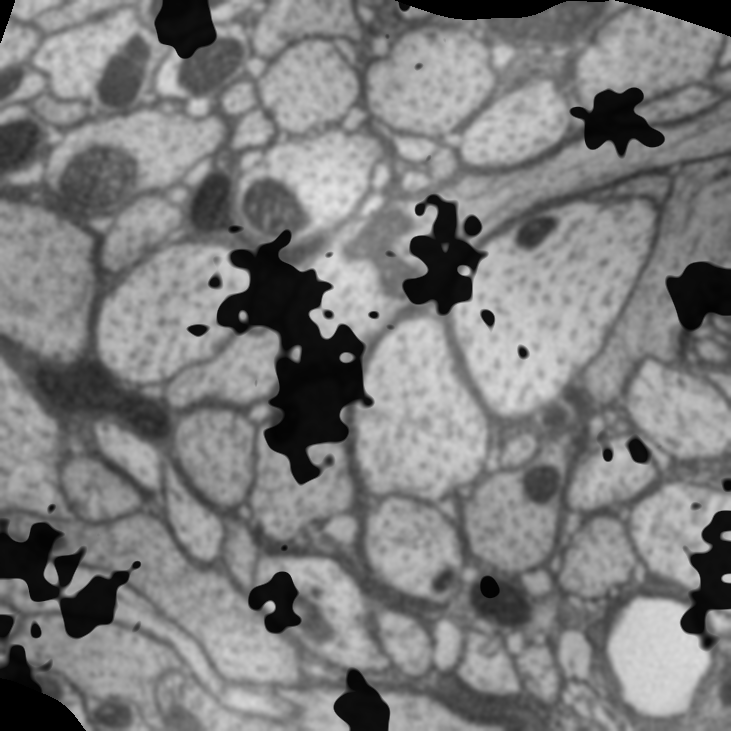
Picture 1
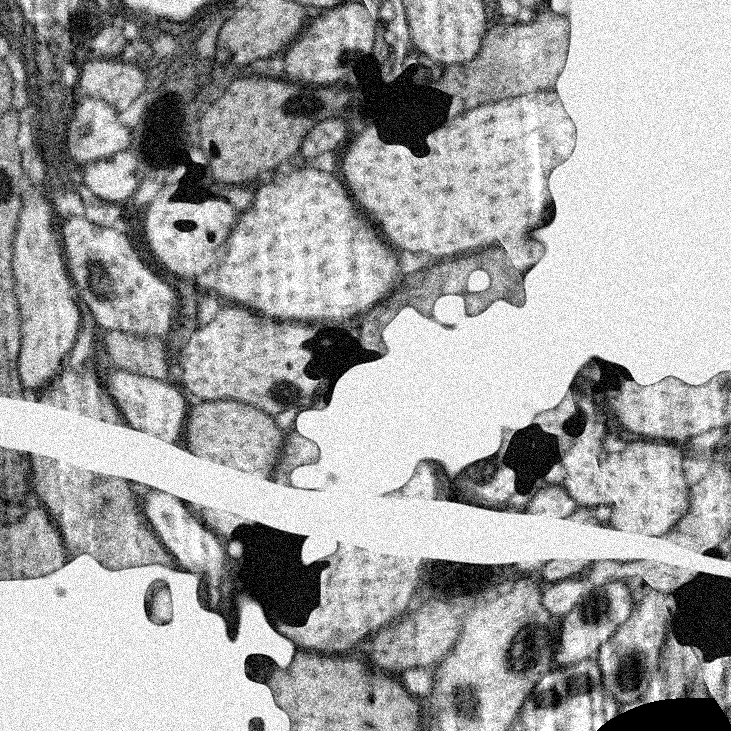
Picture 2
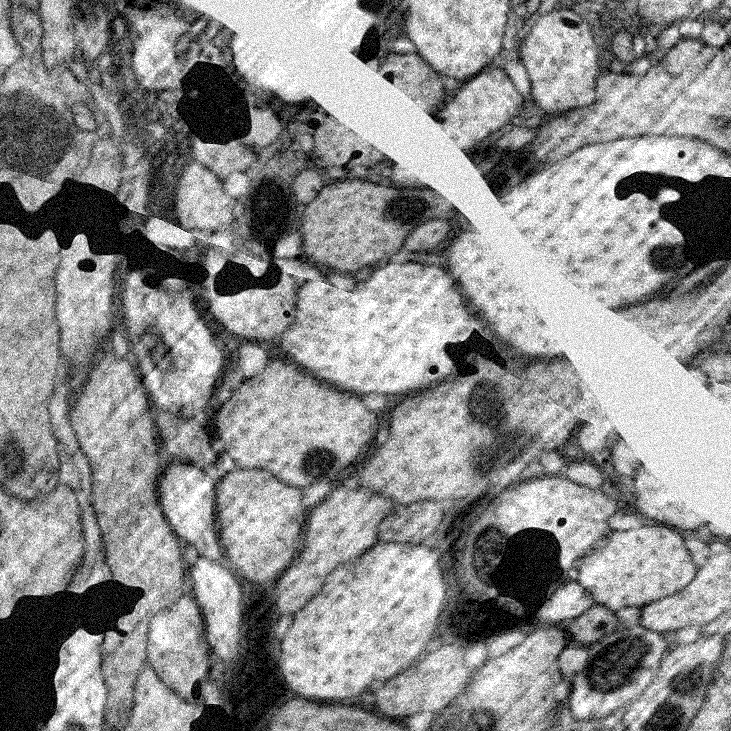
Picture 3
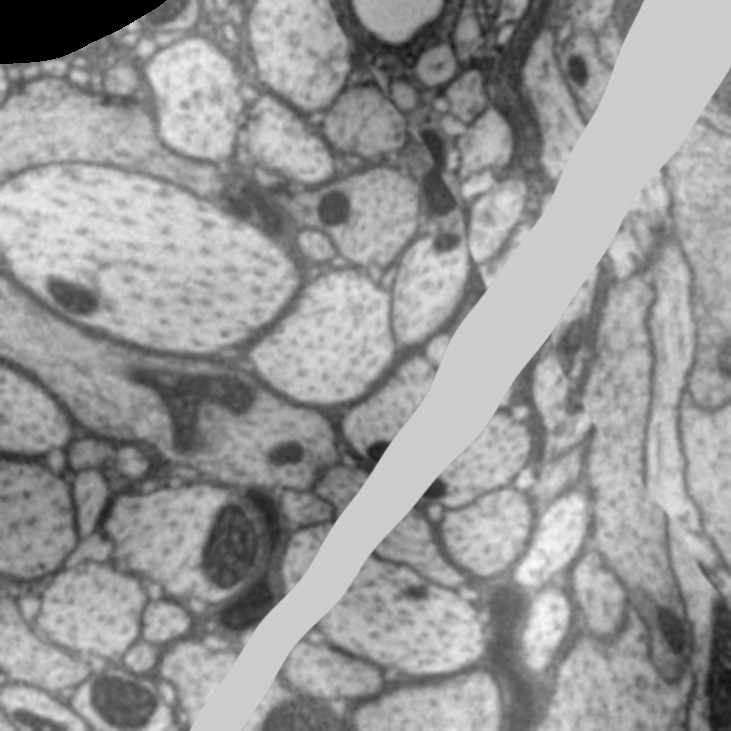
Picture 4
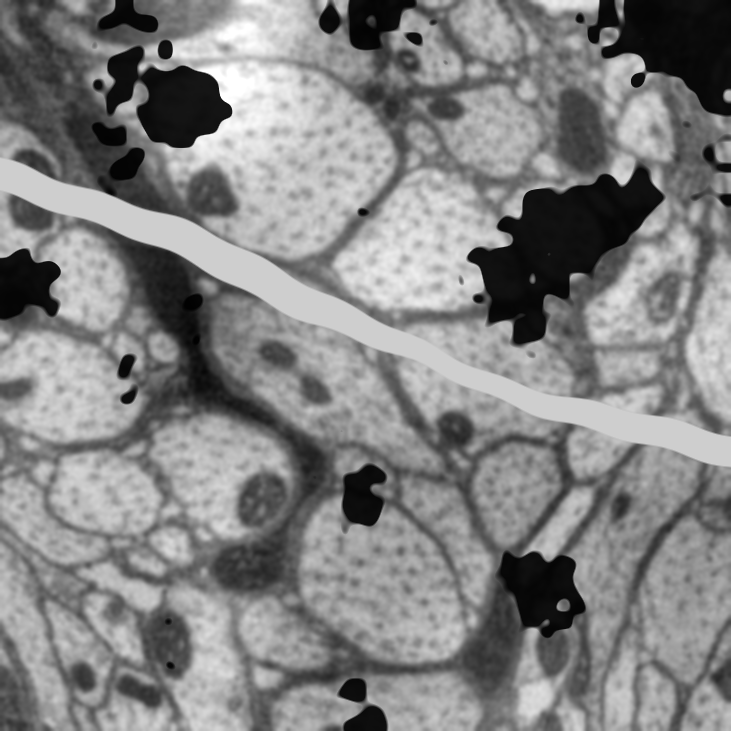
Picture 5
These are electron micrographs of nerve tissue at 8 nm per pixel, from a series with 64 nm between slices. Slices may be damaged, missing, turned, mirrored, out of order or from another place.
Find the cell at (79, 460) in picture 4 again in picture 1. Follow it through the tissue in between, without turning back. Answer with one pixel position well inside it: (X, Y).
(441, 167)

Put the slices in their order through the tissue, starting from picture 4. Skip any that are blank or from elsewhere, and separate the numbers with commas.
4, 1, 3, 2, 5

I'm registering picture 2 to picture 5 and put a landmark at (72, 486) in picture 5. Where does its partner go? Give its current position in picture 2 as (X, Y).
(658, 483)

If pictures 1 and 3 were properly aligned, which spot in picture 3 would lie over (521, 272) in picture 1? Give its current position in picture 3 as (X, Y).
(625, 250)

